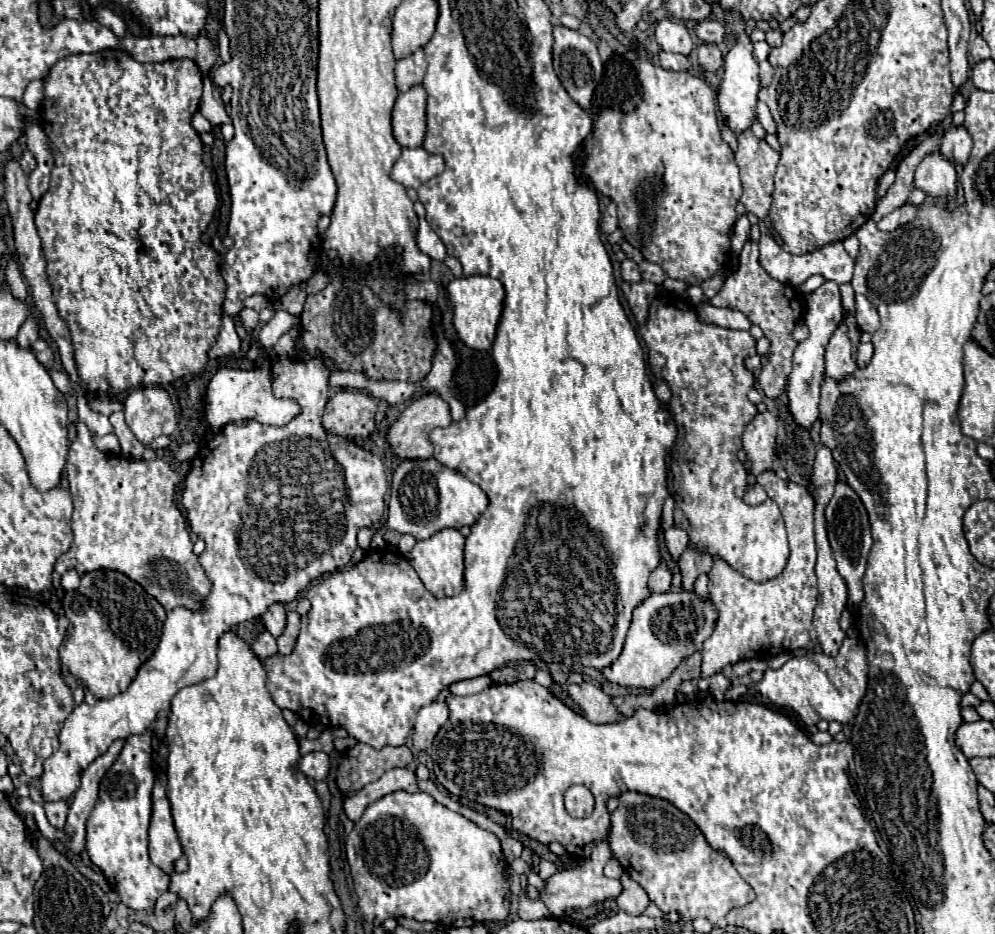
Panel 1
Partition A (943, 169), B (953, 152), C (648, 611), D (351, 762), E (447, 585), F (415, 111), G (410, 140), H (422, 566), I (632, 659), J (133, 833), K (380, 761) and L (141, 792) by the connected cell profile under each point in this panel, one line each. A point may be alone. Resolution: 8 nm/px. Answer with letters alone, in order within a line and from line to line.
A
B
C I
D K
E H
F G
J L

